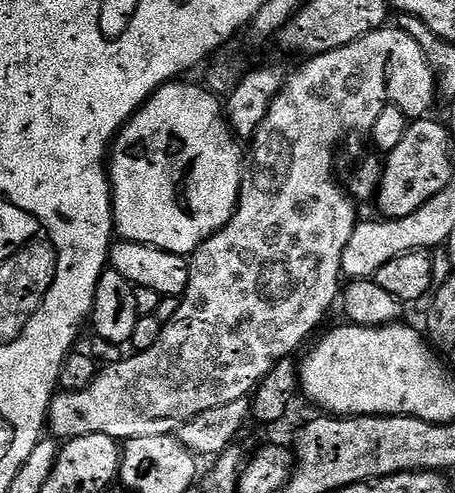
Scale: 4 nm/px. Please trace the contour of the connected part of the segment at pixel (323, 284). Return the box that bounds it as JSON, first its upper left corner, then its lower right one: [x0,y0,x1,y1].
[47,25,437,441]

